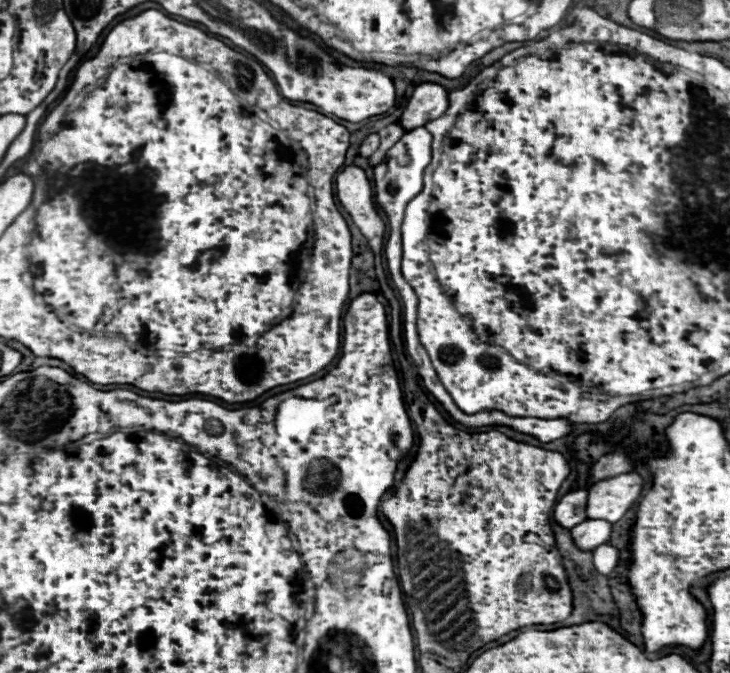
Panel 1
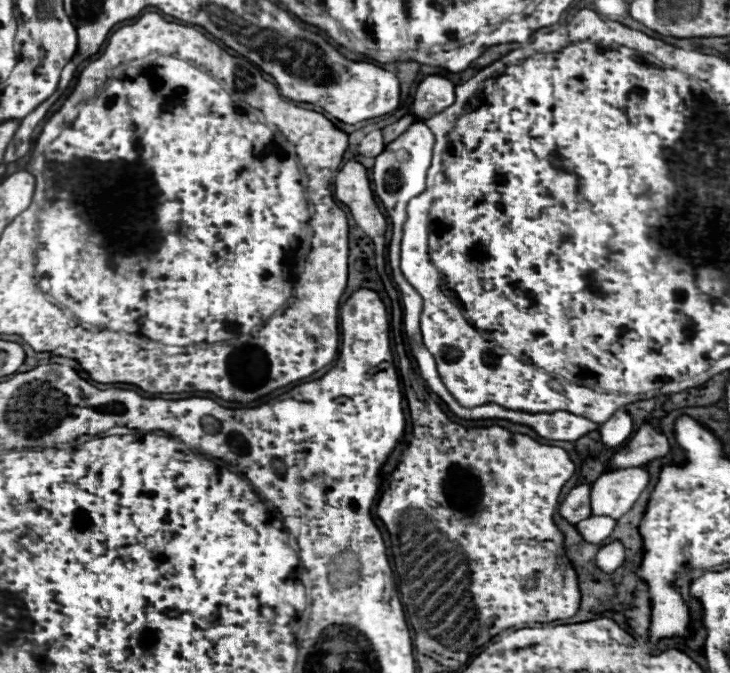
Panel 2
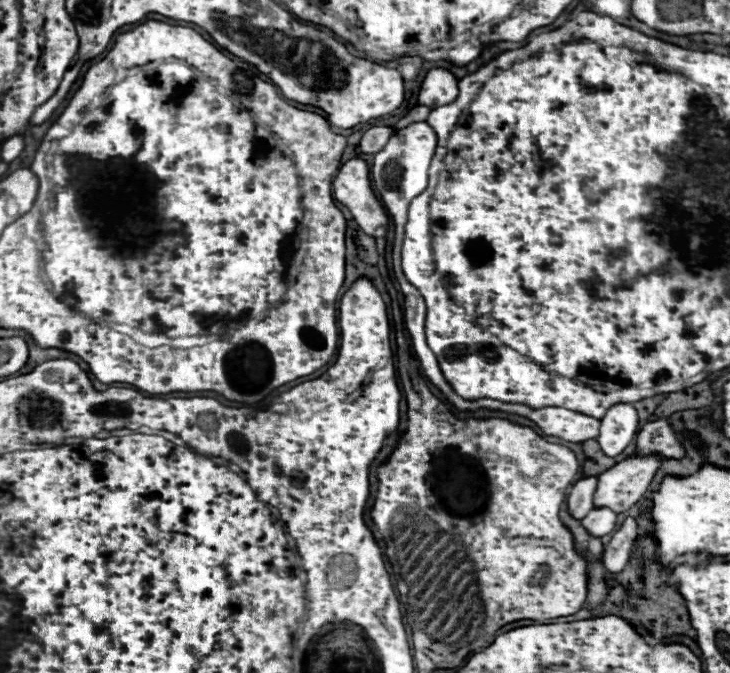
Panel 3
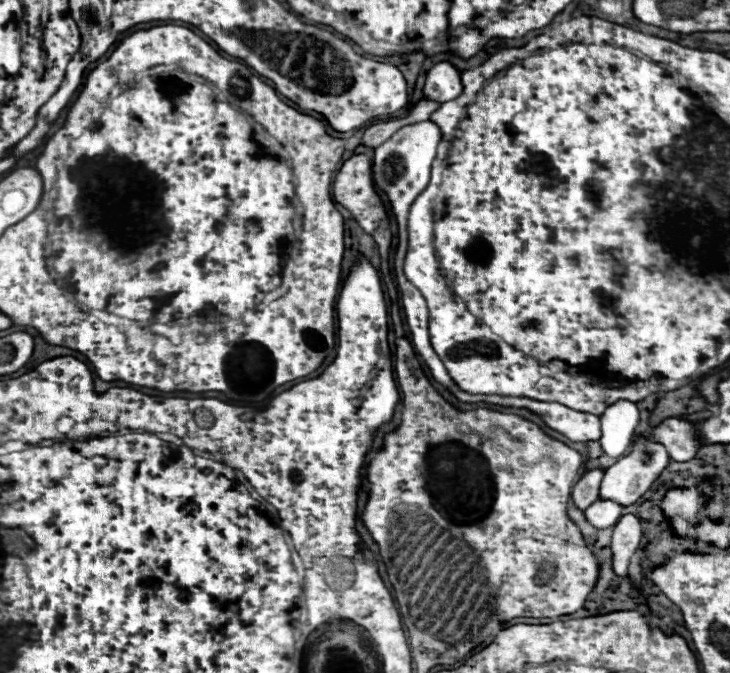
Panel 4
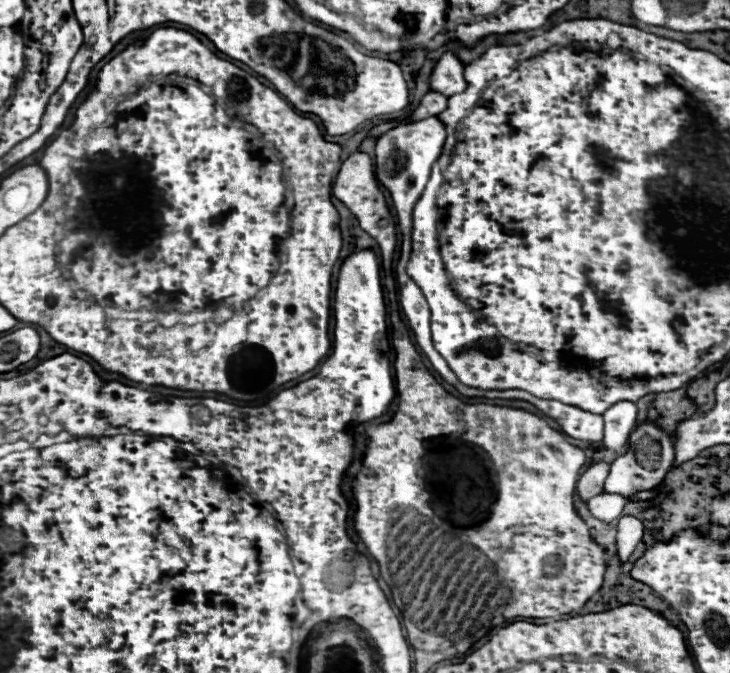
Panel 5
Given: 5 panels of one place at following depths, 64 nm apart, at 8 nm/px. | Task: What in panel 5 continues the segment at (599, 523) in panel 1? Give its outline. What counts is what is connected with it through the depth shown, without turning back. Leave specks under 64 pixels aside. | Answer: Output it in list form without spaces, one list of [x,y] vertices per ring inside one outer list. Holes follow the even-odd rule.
[[[600,492],[598,496],[590,498],[588,508],[590,508],[590,512],[592,512],[596,518],[600,518],[600,520],[604,520],[604,522],[612,522],[614,518],[620,516],[624,504],[626,504],[626,498],[624,498],[624,496]]]

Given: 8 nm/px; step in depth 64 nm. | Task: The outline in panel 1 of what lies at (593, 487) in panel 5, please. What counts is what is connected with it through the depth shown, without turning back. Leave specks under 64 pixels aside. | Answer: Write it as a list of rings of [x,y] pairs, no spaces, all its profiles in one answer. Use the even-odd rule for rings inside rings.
[[[572,490],[568,492],[554,508],[554,518],[560,526],[564,528],[574,528],[576,524],[586,520],[586,500],[588,500],[588,490]]]

